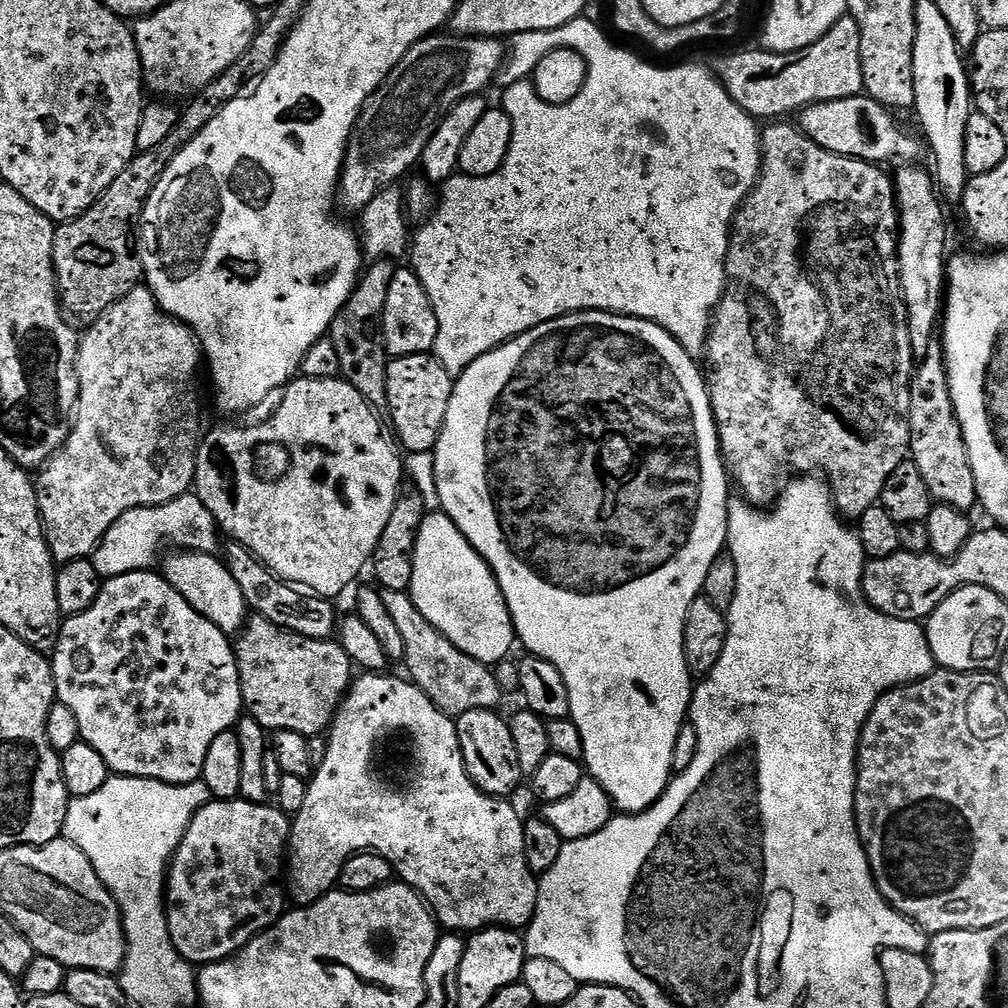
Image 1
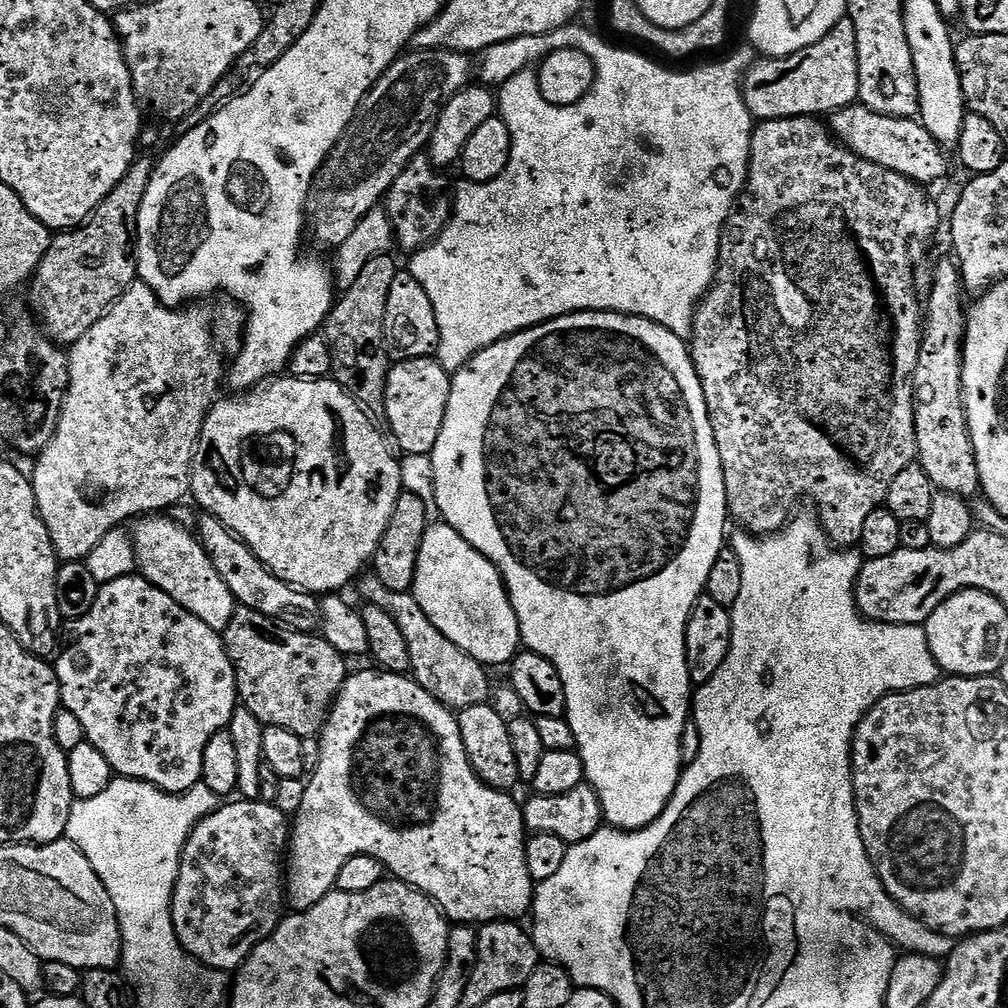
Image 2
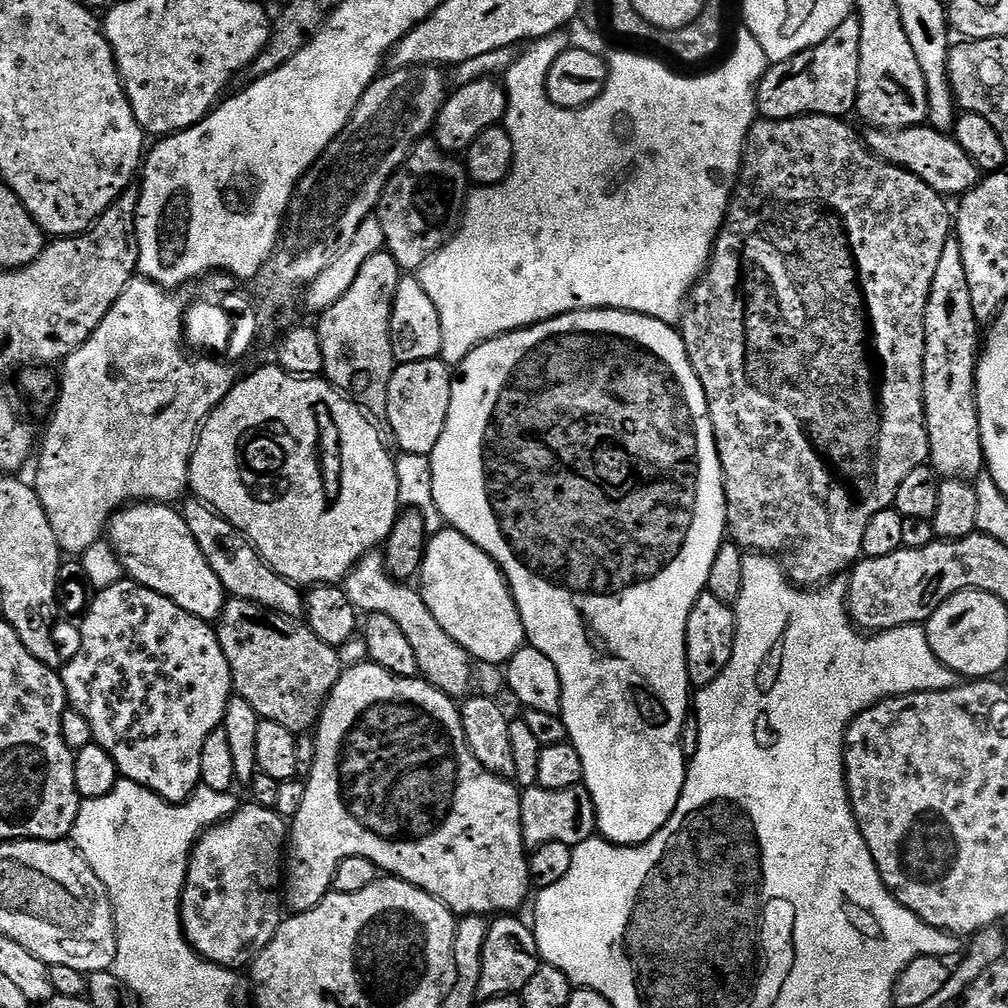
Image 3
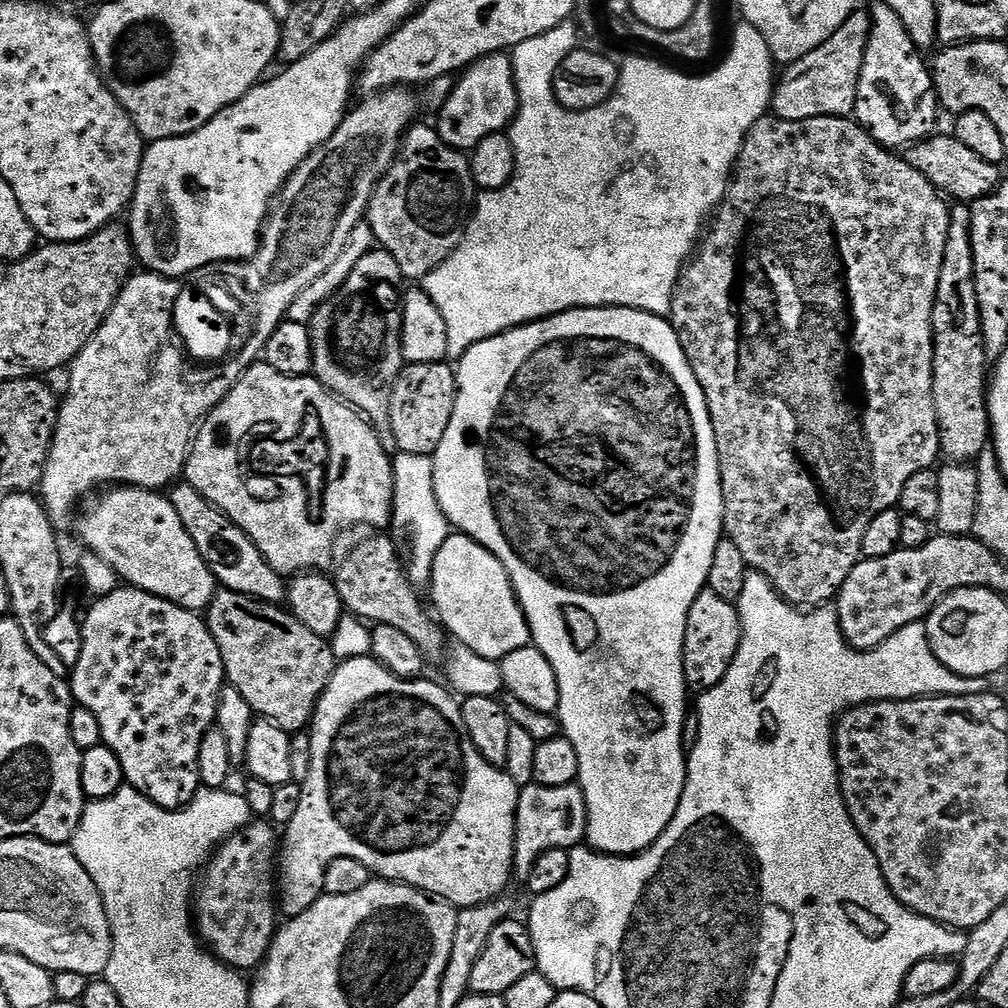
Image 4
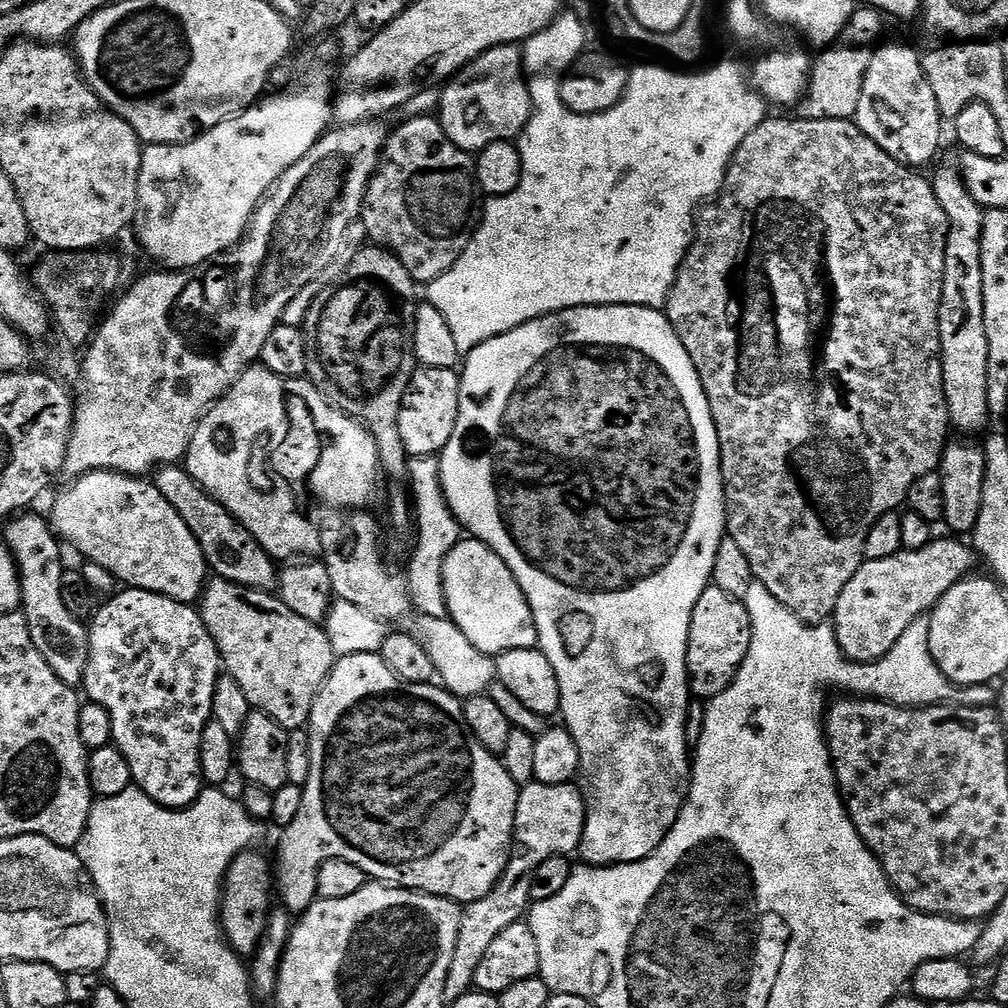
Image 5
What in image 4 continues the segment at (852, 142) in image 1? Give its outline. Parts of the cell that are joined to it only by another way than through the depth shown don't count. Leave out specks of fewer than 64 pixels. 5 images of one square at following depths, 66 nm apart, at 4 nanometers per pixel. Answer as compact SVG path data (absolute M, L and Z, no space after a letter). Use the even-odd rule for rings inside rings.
M933 134L919 144L912 145L906 156L908 163L914 165L935 186L937 192L953 201L956 199L956 202L971 202L988 196L1000 185L1002 173L997 165L986 162L986 158L978 158L974 150L958 142L955 134L940 135Z

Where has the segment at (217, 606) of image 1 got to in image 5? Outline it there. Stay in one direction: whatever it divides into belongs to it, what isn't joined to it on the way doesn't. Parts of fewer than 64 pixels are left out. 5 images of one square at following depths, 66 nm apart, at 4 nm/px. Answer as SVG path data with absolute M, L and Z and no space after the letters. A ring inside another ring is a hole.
M101 470L77 476L69 484L53 502L50 515L52 531L67 547L77 548L85 561L102 566L121 585L162 594L183 604L199 601L210 579L202 546L178 510L158 494L155 483Z

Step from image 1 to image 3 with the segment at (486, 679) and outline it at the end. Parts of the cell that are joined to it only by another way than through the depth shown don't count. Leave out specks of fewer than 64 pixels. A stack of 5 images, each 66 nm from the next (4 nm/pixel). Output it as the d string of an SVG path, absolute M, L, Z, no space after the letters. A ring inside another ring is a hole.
M373 550L365 554L342 582L346 598L361 613L386 614L386 618L394 618L394 623L402 629L402 635L410 642L414 654L418 657L420 676L433 684L438 690L453 698L464 698L474 688L474 661L468 651L442 626L438 626L438 618L430 614L430 606L422 598L422 594L411 583L395 580L386 570L383 551Z

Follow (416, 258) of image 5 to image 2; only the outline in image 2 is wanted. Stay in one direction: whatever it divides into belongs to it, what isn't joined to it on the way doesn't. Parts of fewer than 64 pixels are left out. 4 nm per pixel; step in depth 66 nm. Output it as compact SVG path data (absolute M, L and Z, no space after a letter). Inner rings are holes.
M421 154L413 160L409 160L408 164L402 170L402 174L398 174L398 178L394 178L394 182L390 186L386 199L383 201L382 207L388 212L389 222L392 223L392 230L395 236L395 247L401 248L405 254L413 252L421 252L426 245L434 243L442 234L442 230L452 218L452 201L454 199L453 185L448 185L448 180L443 171L437 168L427 155Z

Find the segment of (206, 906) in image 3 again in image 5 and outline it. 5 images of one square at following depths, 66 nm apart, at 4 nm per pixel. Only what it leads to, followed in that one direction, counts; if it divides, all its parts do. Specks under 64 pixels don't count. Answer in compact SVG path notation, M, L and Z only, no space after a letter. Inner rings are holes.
M249 850L232 859L228 873L224 875L224 886L220 902L220 926L228 947L242 958L251 958L258 950L266 934L268 917L274 911L274 868L262 853Z

